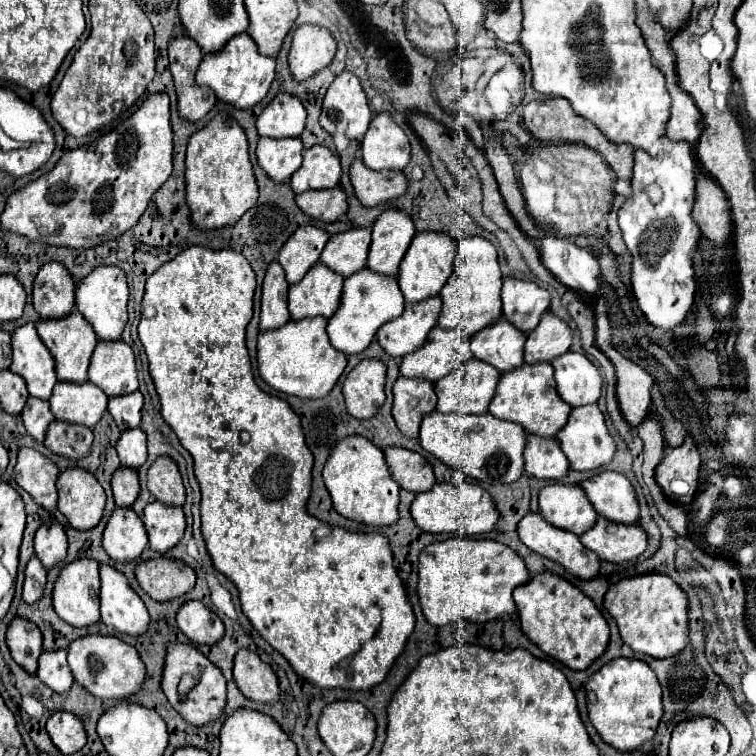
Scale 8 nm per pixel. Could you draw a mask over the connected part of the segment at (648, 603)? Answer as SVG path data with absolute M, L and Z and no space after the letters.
M641 574L623 578L607 590L603 606L615 618L623 642L633 652L671 658L689 644L689 598L669 576Z

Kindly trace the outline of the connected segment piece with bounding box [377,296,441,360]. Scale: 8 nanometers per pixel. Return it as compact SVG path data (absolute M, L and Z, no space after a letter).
M427 298L425 302L415 302L413 306L405 304L403 314L377 330L377 342L381 348L395 360L401 360L405 354L411 354L425 344L431 328L437 326L441 310L441 298Z

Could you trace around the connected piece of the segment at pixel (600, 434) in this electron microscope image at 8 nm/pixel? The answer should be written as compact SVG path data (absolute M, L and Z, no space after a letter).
M597 404L573 408L571 414L569 414L569 422L557 434L557 440L561 444L561 450L565 452L565 456L571 462L571 470L577 470L577 472L599 470L599 468L607 466L613 460L613 454L615 454L615 440L609 434L605 418L603 418L601 410L597 408Z

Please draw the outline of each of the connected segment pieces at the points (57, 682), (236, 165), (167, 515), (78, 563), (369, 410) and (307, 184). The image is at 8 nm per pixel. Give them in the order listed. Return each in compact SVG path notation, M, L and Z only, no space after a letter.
M57 650L57 652L43 652L39 658L39 670L37 678L49 686L53 692L67 694L75 682L69 664L67 664L67 652Z
M217 114L203 130L191 136L185 160L185 186L189 220L199 230L233 226L249 208L255 206L257 184L247 154L247 138L231 116Z
M161 502L147 504L143 512L143 524L149 534L149 548L153 552L165 554L183 538L185 514L179 506L165 506Z
M75 560L67 564L53 588L53 608L55 612L69 622L73 628L89 628L101 620L99 614L99 562L95 560Z
M379 360L359 362L343 384L347 412L357 420L369 420L385 402L385 364Z
M313 146L303 150L303 164L291 176L289 186L295 194L303 194L307 190L323 190L335 188L341 180L341 164L339 156L325 146Z

